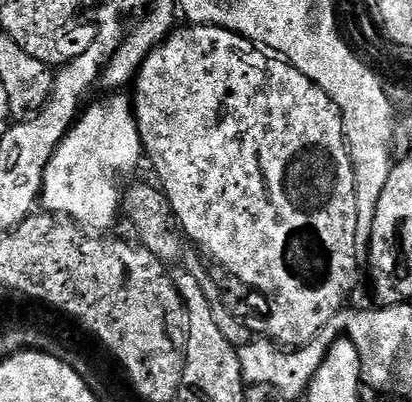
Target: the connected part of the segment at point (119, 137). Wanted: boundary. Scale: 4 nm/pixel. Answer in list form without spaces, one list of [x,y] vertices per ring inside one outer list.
[[[126,93],[107,94],[107,99],[86,107],[55,149],[43,173],[41,206],[79,225],[95,227],[98,233],[109,232],[120,218],[118,171],[136,170],[138,158],[141,160],[144,155],[131,96],[122,94]]]

